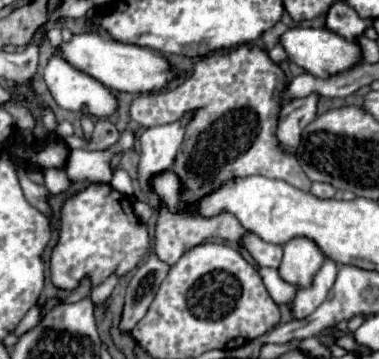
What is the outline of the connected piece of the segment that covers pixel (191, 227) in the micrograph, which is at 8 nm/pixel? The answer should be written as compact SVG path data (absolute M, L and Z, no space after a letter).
M160 210L158 224L156 224L156 256L166 262L168 266L174 266L180 256L186 254L186 250L192 250L194 246L202 244L208 238L222 238L228 242L236 242L246 234L246 230L240 226L240 222L232 214L220 214L214 218L194 218L190 214L172 214L168 210Z

